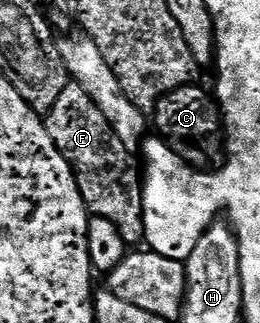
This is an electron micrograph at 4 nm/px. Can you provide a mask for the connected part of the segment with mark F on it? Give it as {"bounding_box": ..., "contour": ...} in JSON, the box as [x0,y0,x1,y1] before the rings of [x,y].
{"bounding_box":[45,83,145,247],"contour":[[[69,83],[65,91],[61,91],[57,103],[53,103],[53,107],[46,113],[45,124],[57,151],[61,151],[61,155],[65,155],[65,159],[71,164],[83,201],[87,205],[88,214],[109,219],[123,232],[123,238],[128,247],[138,246],[135,244],[143,241],[145,231],[143,222],[144,178],[141,176],[140,166],[139,169],[135,166],[136,158],[125,147],[125,143],[117,139],[117,131],[109,127],[109,119],[101,115],[101,107],[97,107],[97,103],[93,103],[93,99],[85,95],[85,87]]]}

